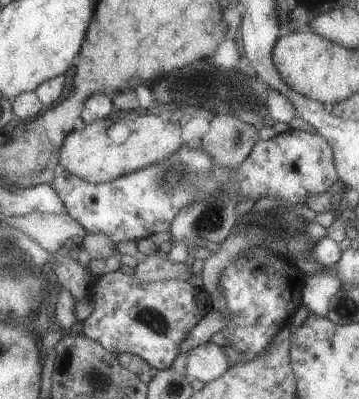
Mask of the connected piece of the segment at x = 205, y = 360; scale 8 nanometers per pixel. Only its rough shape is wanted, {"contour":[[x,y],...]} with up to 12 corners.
{"contour":[[222,346],[188,352],[185,376],[207,383],[228,367]]}

